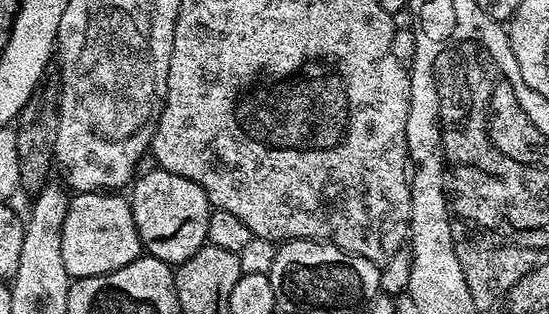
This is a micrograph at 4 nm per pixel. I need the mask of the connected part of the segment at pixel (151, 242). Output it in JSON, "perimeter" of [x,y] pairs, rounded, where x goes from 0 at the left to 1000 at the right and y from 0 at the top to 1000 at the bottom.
{"perimeter":[[[290,535],[253,564],[237,611],[233,640],[251,761],[271,818],[328,841],[350,818],[366,783],[377,780],[375,742],[386,659],[375,615],[350,573]]]}

